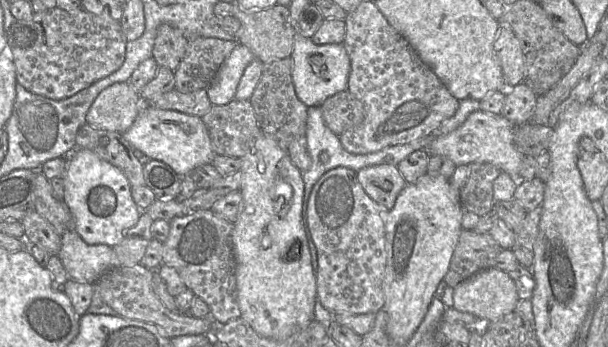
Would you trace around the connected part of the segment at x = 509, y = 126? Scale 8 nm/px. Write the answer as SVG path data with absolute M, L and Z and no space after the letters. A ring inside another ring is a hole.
M483 110L472 112L454 131L435 137L428 146L430 155L441 155L449 158L456 166L473 163L490 163L513 179L520 180L520 168L523 155L514 143L516 125L501 114L487 113Z

